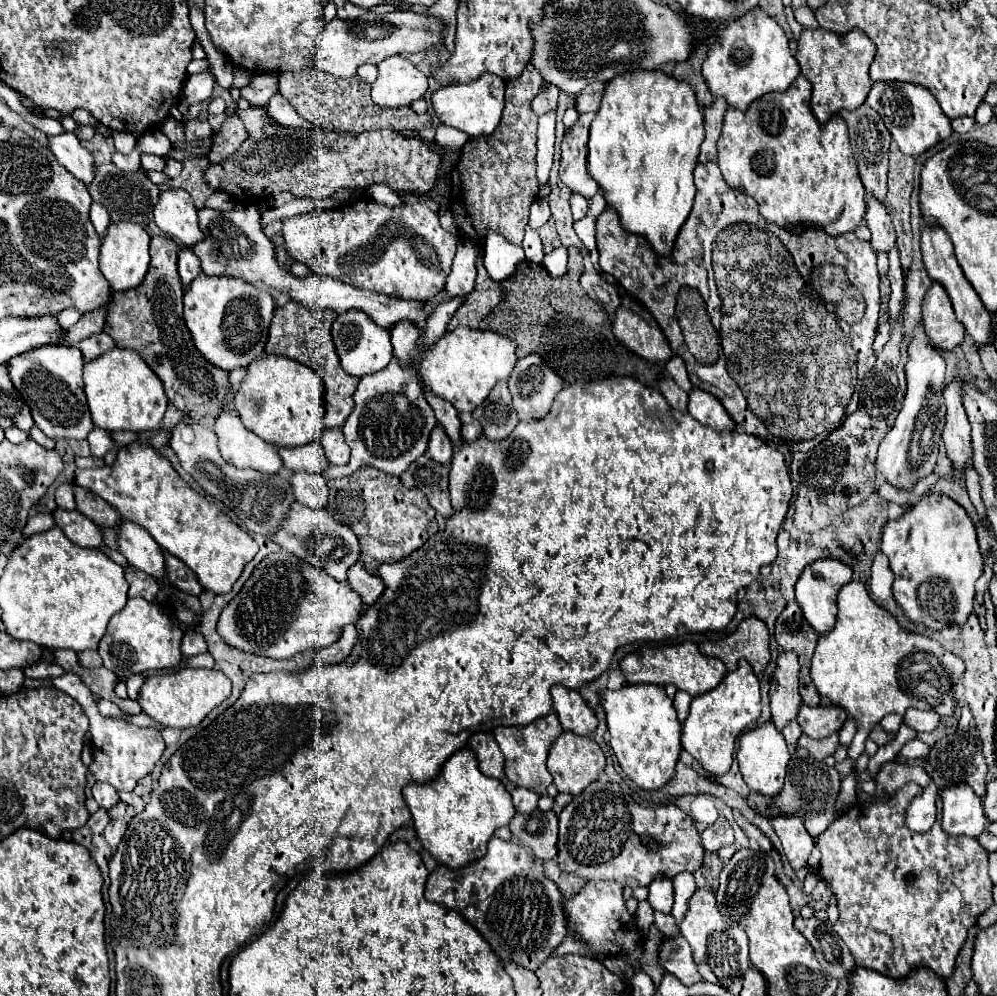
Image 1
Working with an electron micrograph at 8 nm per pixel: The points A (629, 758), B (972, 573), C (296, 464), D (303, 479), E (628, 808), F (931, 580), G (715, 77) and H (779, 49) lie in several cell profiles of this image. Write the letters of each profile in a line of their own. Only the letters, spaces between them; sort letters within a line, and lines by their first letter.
A
B F
C
D
E
G H

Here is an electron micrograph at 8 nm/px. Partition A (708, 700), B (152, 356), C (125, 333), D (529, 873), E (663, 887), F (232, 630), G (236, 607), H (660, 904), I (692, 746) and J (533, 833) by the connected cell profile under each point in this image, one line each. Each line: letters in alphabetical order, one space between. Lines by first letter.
A I
B C
D
E H
F G
J

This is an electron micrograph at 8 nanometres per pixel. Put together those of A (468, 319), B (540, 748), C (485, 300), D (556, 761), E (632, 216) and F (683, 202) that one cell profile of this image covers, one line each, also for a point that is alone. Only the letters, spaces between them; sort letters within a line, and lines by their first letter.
A C
B
D
E F

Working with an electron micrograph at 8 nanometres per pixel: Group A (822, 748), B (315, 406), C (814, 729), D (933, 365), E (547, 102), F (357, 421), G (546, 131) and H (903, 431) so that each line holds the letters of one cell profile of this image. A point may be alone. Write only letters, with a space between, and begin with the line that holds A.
A
B
C
D H
E
F
G

